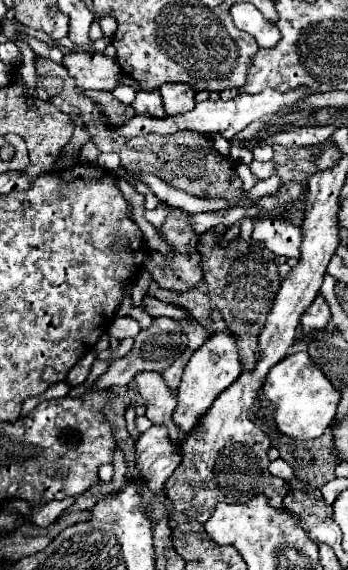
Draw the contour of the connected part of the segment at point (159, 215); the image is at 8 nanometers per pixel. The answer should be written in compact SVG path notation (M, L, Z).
M159 203L153 211L145 211L145 219L147 219L151 225L155 225L155 229L159 231L161 225L163 225L163 221L165 221L165 217L167 217L167 213L169 213L171 209L173 209L173 207L167 207L167 203Z

